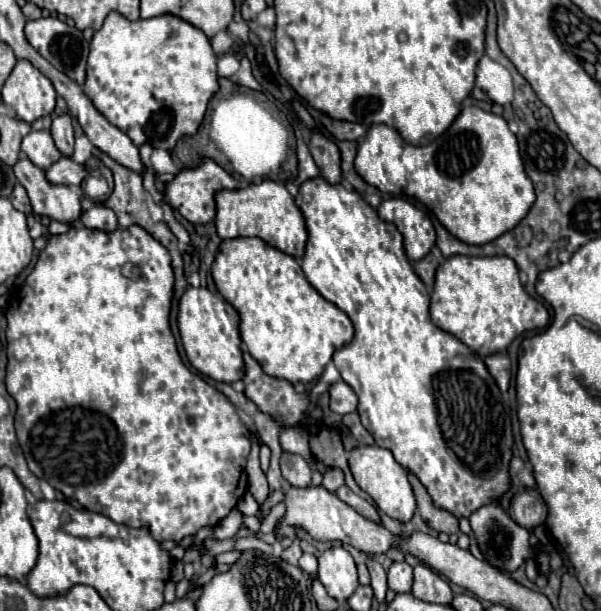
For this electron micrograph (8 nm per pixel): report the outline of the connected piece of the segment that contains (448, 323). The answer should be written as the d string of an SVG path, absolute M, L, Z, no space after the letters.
M451 256L435 272L431 320L441 330L459 338L477 356L485 358L505 350L523 332L545 328L549 324L549 312L525 292L511 258Z

